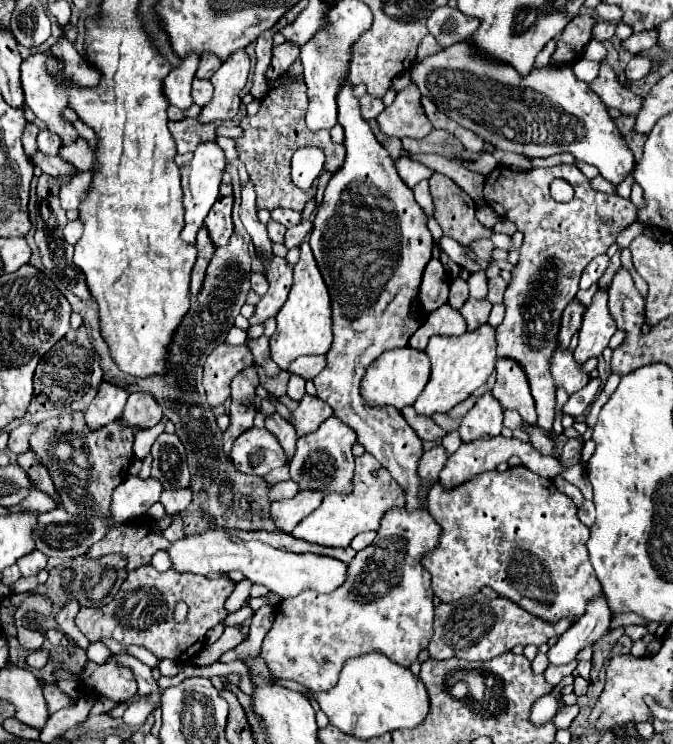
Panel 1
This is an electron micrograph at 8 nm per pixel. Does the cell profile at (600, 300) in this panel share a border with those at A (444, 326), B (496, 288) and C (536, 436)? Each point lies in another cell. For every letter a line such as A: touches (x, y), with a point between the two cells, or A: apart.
A: apart
B: apart
C: apart

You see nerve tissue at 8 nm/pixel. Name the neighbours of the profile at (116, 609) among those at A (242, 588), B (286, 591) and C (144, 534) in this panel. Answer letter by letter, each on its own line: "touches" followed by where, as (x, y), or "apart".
A: touches (227, 597)
B: touches (199, 574)
C: touches (138, 566)

